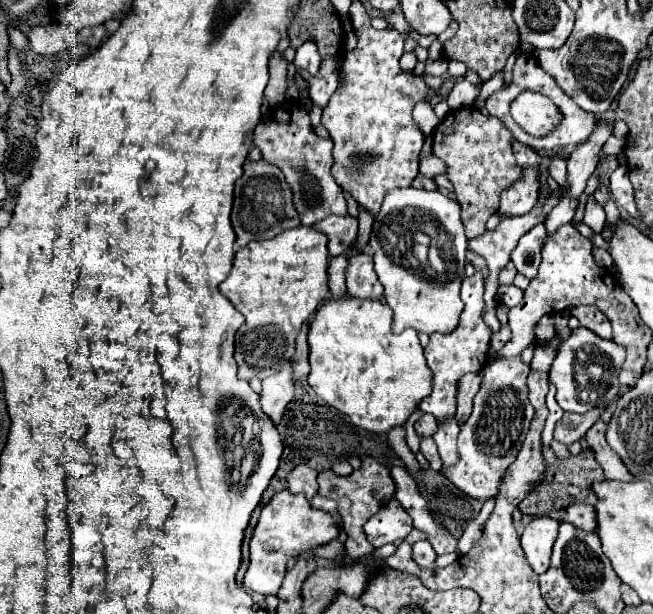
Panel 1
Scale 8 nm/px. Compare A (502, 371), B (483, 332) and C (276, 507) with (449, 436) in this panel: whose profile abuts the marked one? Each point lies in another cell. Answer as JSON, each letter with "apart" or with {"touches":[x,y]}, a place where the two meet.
{"A":{"touches":[457,451]},"B":{"touches":[446,419]},"C":"apart"}

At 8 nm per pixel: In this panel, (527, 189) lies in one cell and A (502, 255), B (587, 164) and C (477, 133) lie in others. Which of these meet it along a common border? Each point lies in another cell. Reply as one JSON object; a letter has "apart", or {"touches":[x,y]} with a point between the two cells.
{"A":{"touches":[520,215]},"B":"apart","C":{"touches":[508,187]}}

